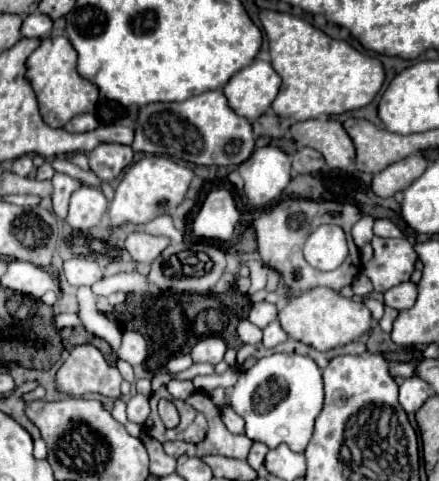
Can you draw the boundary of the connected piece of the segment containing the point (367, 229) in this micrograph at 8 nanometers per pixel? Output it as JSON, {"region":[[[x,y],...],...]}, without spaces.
{"region":[[[363,214],[361,216],[361,220],[353,226],[353,230],[351,230],[351,236],[353,236],[353,242],[357,244],[357,248],[363,248],[375,234],[373,234],[373,218],[371,216],[367,216],[367,214]]]}

